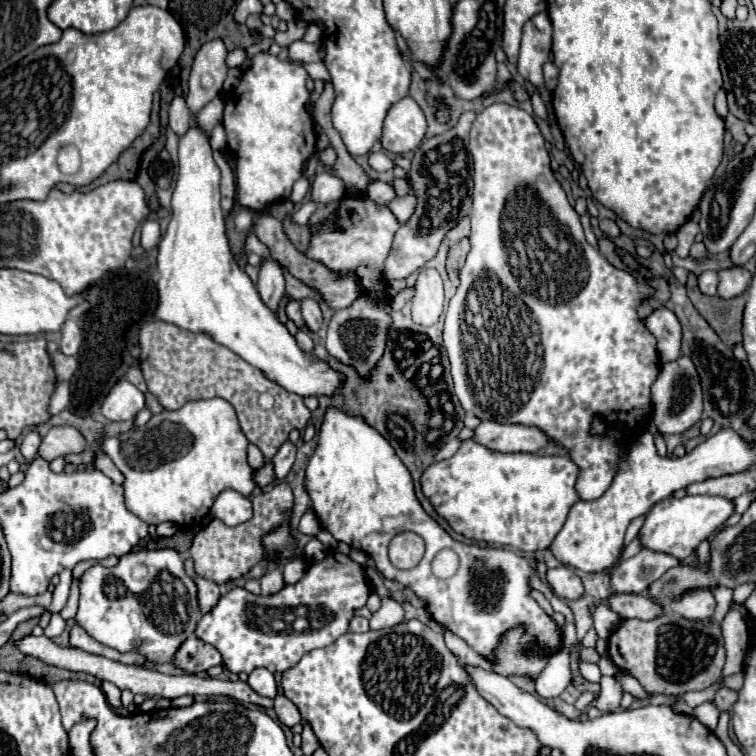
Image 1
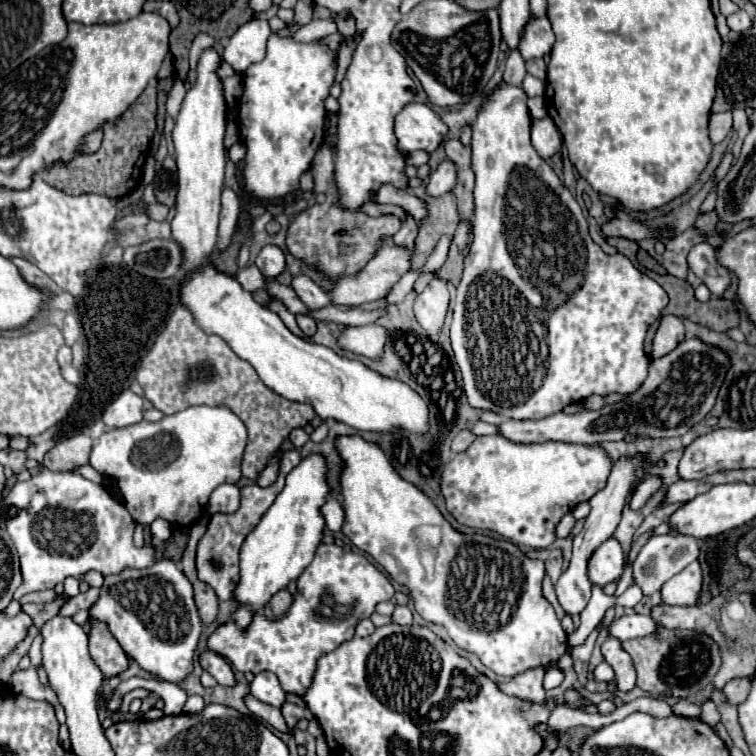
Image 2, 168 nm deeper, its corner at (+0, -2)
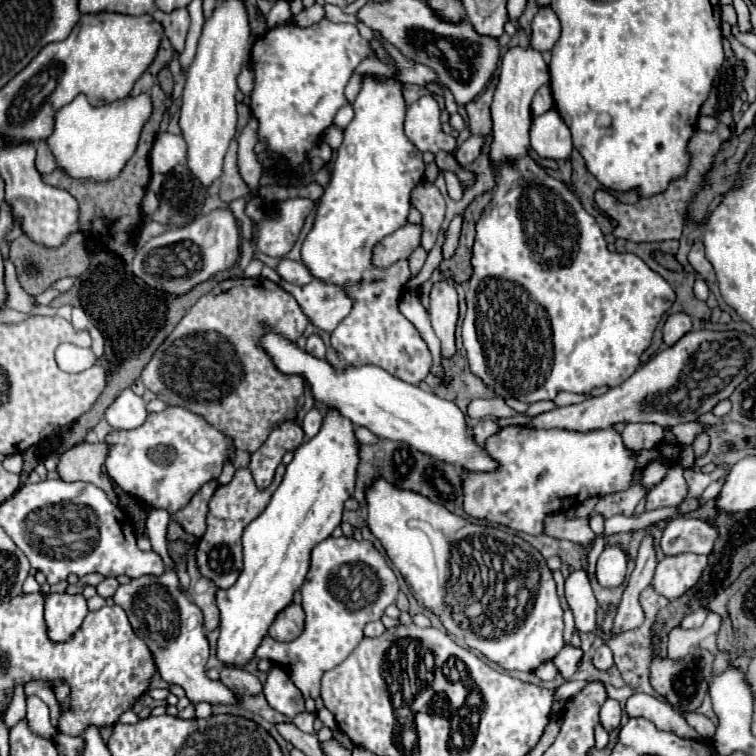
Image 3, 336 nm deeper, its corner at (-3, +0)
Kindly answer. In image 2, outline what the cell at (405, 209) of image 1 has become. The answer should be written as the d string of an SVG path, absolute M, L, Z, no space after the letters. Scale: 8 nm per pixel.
M445 160L439 164L439 168L435 172L431 172L429 184L427 184L427 194L441 196L445 192L451 192L455 182L457 182L457 166L453 160Z

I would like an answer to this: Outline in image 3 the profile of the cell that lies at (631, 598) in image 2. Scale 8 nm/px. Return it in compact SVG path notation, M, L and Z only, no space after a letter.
M698 554L670 556L658 562L652 578L652 588L668 600L684 596L700 578L708 558Z

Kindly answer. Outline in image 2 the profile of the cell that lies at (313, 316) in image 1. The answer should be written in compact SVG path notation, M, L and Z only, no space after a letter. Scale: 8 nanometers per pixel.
M299 274L299 276L293 276L291 280L291 286L293 290L297 292L297 296L311 308L311 310L317 310L317 308L323 308L323 306L329 306L329 298L327 294L305 274Z

